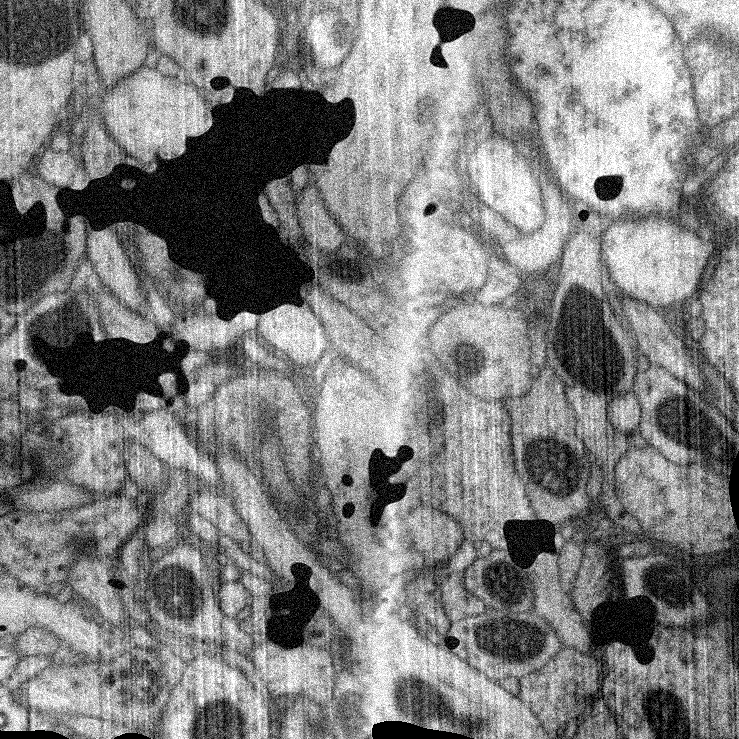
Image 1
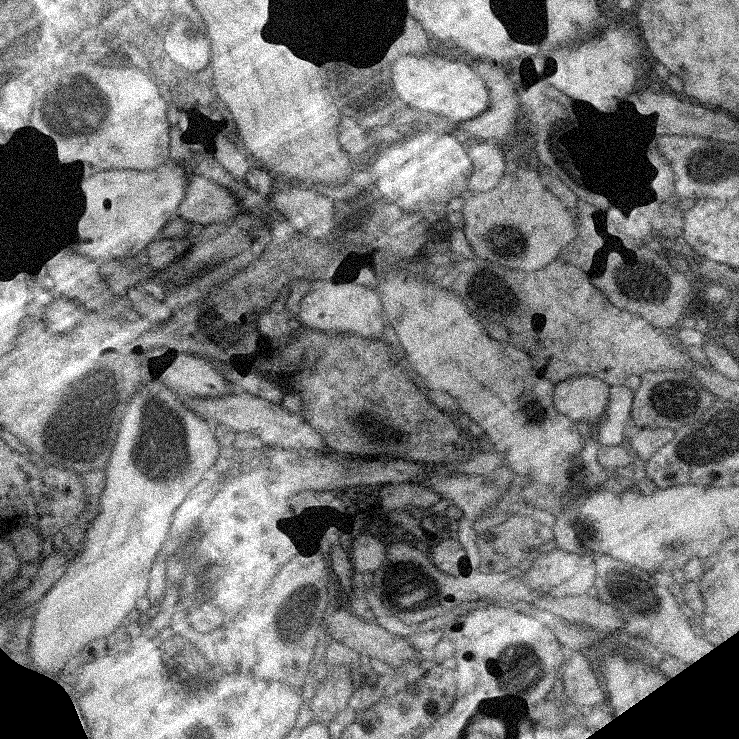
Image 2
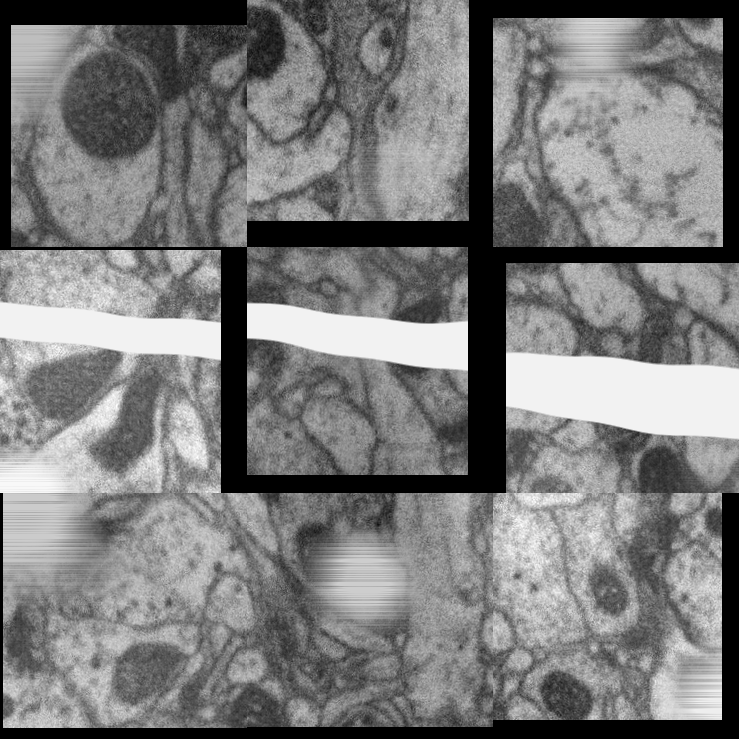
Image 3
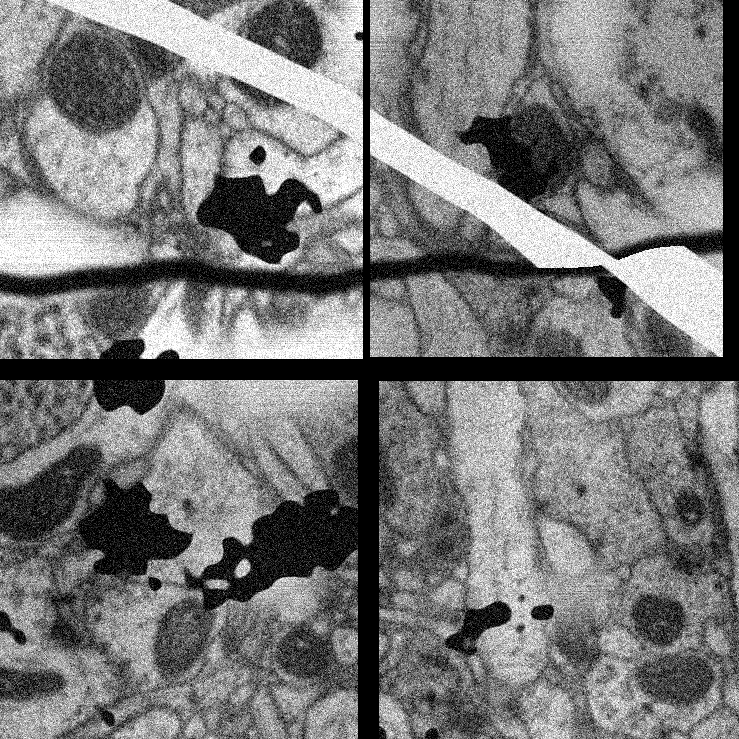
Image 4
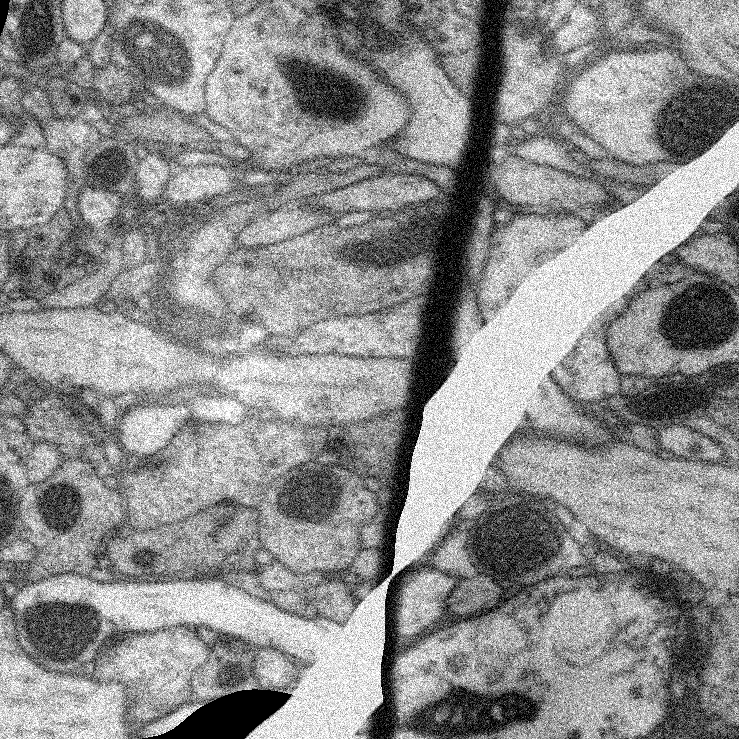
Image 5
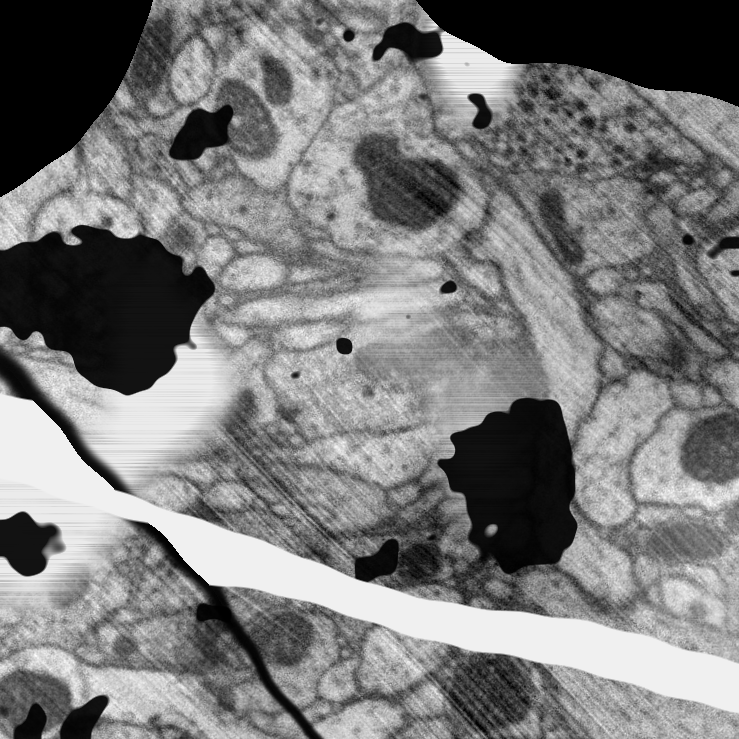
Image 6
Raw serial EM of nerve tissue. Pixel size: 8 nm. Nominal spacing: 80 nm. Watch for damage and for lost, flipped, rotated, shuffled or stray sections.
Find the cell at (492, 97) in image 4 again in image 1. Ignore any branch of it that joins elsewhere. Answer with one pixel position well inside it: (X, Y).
(372, 127)

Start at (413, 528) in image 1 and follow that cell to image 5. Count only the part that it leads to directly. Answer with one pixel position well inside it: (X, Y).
(145, 428)

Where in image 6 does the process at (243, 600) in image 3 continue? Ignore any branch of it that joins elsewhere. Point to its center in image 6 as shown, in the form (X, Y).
(250, 272)

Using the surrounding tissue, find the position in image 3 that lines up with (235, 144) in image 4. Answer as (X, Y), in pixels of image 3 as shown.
(243, 180)

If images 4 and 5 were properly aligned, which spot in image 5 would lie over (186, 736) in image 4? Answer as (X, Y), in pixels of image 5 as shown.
(68, 36)

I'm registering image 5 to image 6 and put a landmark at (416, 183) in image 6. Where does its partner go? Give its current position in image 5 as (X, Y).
(337, 86)

